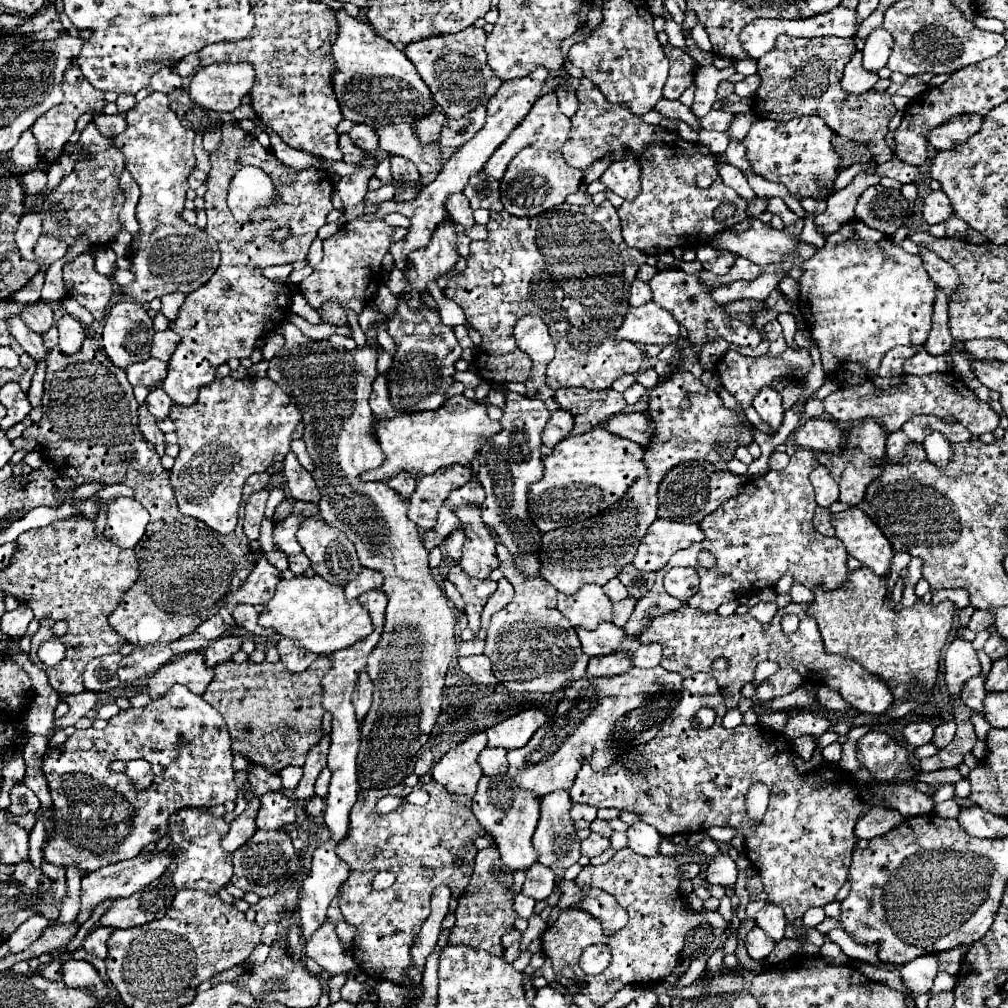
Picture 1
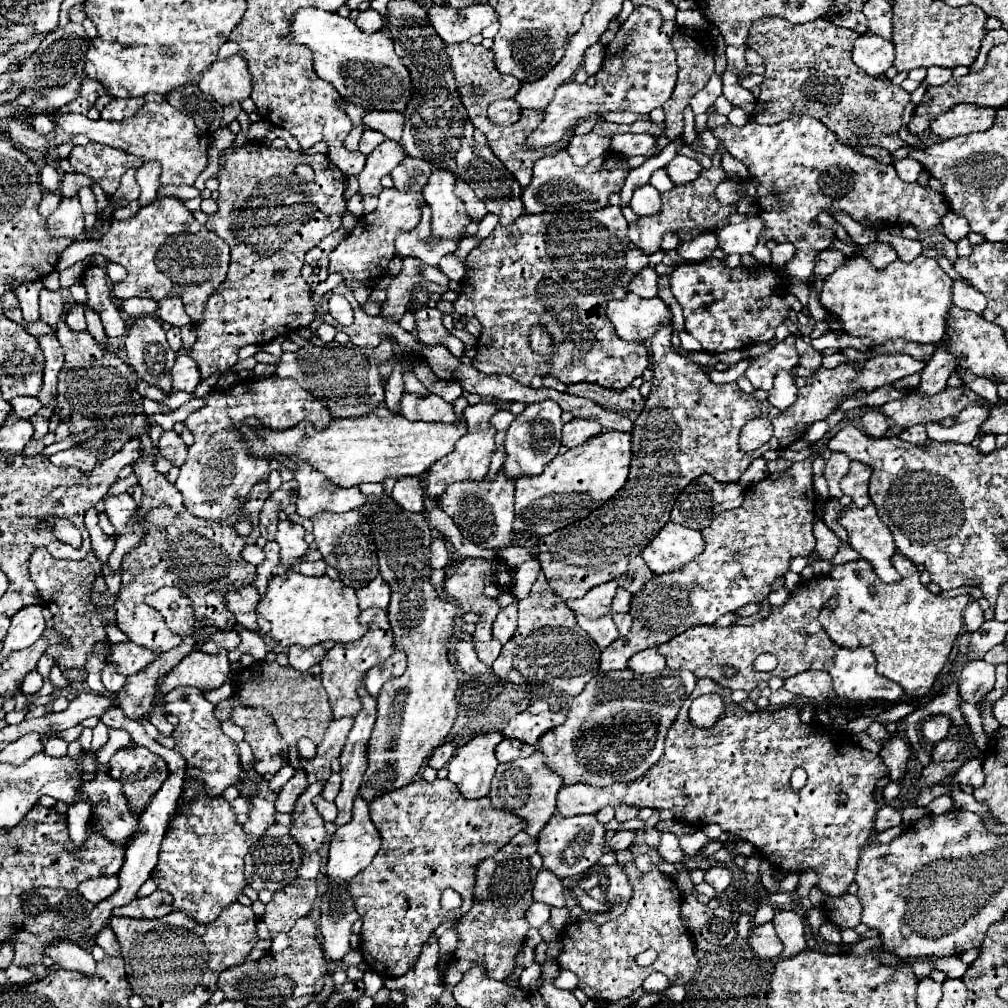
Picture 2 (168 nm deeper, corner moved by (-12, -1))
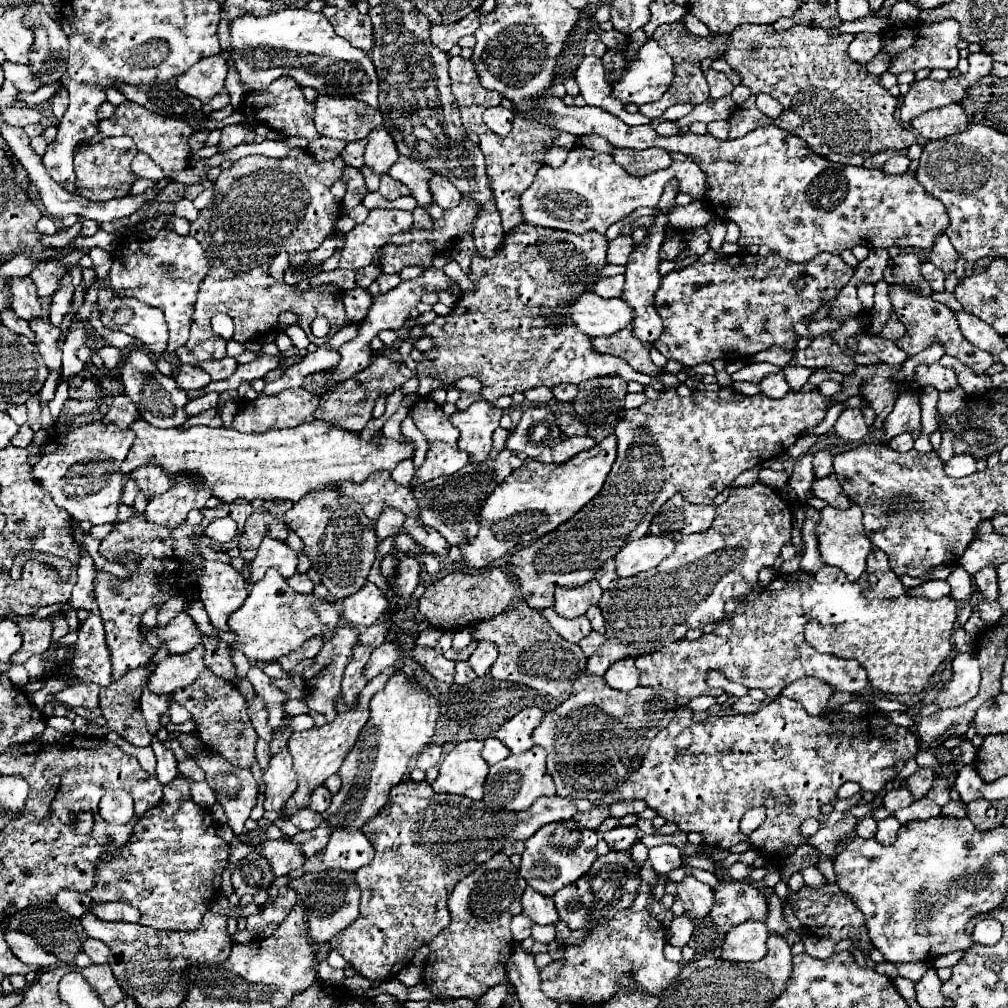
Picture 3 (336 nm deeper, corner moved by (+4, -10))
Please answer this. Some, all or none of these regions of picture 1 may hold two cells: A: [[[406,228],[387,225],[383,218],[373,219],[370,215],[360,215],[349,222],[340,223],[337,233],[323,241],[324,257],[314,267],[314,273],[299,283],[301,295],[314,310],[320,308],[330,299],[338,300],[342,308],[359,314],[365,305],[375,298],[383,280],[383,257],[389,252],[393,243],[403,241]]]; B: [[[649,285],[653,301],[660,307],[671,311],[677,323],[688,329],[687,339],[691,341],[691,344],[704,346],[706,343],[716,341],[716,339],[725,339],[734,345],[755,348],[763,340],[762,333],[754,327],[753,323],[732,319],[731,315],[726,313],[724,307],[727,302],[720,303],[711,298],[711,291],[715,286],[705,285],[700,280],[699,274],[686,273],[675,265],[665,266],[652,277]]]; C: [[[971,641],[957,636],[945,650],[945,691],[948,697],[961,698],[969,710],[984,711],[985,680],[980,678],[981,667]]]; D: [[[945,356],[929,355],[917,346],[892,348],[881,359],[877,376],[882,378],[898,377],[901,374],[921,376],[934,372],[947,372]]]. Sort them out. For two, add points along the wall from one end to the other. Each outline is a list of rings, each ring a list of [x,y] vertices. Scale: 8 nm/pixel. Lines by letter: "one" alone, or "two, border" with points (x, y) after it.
A: one
B: one
C: two, border (979, 678), (973, 677), (963, 686), (960, 694), (961, 697)
D: two, border (920, 347), (902, 363), (903, 373)

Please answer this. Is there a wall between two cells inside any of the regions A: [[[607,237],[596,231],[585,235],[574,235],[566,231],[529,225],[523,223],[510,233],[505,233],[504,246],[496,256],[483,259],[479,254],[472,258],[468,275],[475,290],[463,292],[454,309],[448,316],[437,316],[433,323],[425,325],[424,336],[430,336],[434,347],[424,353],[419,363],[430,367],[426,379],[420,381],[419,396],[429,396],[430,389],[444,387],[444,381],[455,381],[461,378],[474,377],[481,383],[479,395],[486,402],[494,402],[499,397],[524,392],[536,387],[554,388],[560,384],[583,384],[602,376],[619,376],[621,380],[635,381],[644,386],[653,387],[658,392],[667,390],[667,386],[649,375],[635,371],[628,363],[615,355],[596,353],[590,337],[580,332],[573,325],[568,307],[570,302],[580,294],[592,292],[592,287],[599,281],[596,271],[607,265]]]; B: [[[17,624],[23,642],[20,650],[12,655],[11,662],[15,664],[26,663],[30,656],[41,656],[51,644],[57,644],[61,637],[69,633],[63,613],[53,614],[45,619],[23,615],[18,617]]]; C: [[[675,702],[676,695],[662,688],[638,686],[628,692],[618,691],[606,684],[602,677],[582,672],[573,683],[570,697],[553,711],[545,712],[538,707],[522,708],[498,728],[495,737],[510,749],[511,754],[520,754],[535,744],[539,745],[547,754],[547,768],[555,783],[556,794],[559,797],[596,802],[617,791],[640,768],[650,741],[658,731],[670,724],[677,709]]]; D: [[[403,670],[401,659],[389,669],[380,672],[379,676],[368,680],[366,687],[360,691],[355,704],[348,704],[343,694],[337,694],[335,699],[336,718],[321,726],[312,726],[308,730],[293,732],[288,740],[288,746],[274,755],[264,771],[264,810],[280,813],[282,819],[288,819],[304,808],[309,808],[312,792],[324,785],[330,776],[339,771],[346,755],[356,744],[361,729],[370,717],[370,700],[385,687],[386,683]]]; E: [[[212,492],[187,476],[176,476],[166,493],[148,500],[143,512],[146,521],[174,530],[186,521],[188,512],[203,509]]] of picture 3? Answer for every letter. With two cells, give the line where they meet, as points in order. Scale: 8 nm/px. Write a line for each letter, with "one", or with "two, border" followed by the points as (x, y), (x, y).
A: one
B: two, border (51, 615), (51, 639), (53, 643)
C: two, border (545, 712), (540, 723), (531, 732), (534, 744)
D: two, border (288, 746), (296, 773), (296, 785), (279, 811)
E: one

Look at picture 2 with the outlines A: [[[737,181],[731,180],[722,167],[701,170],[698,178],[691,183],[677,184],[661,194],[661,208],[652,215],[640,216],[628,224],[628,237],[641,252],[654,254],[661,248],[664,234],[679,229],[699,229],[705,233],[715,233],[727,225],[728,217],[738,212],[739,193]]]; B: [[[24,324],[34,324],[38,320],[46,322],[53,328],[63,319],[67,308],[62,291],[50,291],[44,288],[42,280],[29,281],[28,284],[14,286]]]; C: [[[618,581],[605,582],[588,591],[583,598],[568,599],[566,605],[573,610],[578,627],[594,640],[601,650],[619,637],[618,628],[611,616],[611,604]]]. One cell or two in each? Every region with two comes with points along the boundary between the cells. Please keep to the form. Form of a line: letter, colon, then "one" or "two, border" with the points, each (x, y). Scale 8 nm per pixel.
A: two, border (729, 177), (723, 179), (715, 187), (715, 197), (722, 203), (736, 203)
B: two, border (44, 288), (38, 294), (38, 313), (40, 319)
C: two, border (575, 615), (580, 614), (588, 618), (610, 615)

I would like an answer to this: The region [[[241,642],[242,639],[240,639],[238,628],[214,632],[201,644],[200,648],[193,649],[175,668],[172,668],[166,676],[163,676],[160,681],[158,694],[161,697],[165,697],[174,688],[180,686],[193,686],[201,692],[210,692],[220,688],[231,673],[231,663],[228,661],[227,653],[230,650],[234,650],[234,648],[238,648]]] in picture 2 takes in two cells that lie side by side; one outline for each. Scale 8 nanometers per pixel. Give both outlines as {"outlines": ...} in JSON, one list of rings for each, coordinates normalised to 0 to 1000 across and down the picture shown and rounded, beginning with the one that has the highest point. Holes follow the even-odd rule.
{"outlines":[[[[236,623],[216,625],[199,639],[198,644],[211,650],[218,646],[226,648],[228,645],[236,643],[239,637]]],[[[193,643],[165,671],[162,671],[157,688],[164,691],[179,681],[191,681],[199,687],[214,685],[228,671],[228,659],[223,646],[211,650]]]]}

